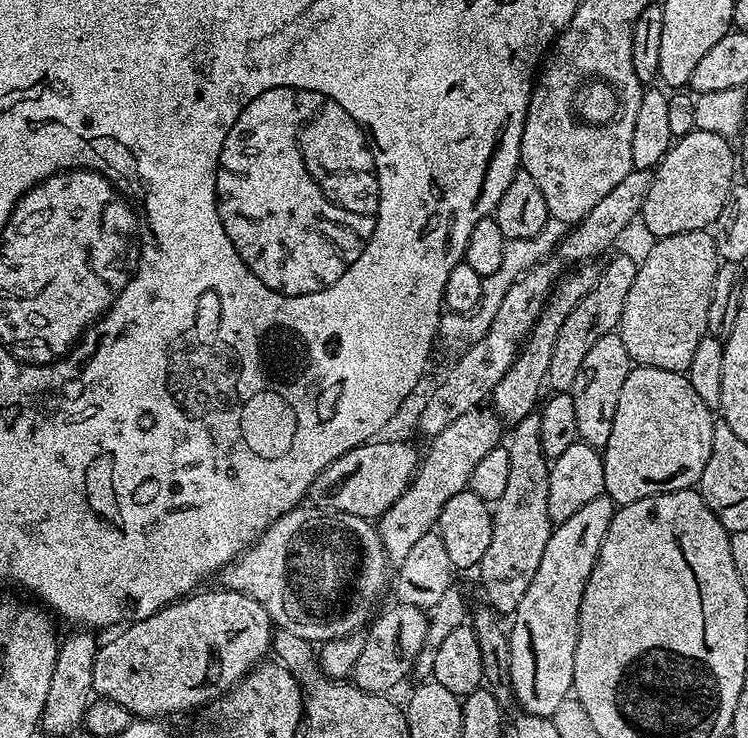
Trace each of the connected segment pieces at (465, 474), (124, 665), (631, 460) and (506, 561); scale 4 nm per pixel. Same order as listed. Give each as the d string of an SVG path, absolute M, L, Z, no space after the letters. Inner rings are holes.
M481 406L462 414L458 422L450 422L450 426L442 430L442 434L431 437L429 444L432 445L429 446L428 453L423 453L420 467L416 469L408 489L378 520L378 531L384 542L384 553L388 556L389 565L399 566L406 554L414 550L418 538L433 531L442 506L446 506L446 502L450 502L454 494L467 489L474 466L478 466L479 460L501 443L500 428L502 429L500 417Z
M219 590L220 592L204 592L197 591L195 594L189 594L182 600L177 600L175 604L169 604L167 608L163 608L161 612L155 612L150 618L138 620L129 623L127 627L117 634L113 640L108 640L99 645L96 649L96 657L94 658L94 678L92 679L92 691L101 700L109 700L118 706L122 706L126 711L131 712L136 718L162 718L160 716L172 716L175 712L192 712L195 708L200 708L203 704L219 701L221 697L232 691L232 687L237 684L247 672L252 671L257 664L265 659L264 656L268 652L268 647L272 644L272 632L274 633L274 625L272 619L266 614L266 610L262 606L258 606L258 602L254 602L254 598L250 598L241 592L229 592L227 590Z
M633 367L622 385L622 394L618 394L618 410L614 410L614 430L610 430L610 442L606 442L602 449L606 495L613 504L623 506L647 496L660 496L663 492L695 489L702 478L702 470L706 470L706 462L710 462L713 423L713 409L698 398L685 373Z
M533 414L511 425L512 437L506 440L510 454L510 475L506 482L506 491L498 498L492 514L492 533L490 546L482 554L478 565L480 584L484 587L484 596L493 612L497 614L515 613L522 594L526 594L530 581L542 562L542 553L546 542L550 542L553 523L548 516L548 499L550 498L550 478L548 469L550 461L544 455L540 441L540 418Z

